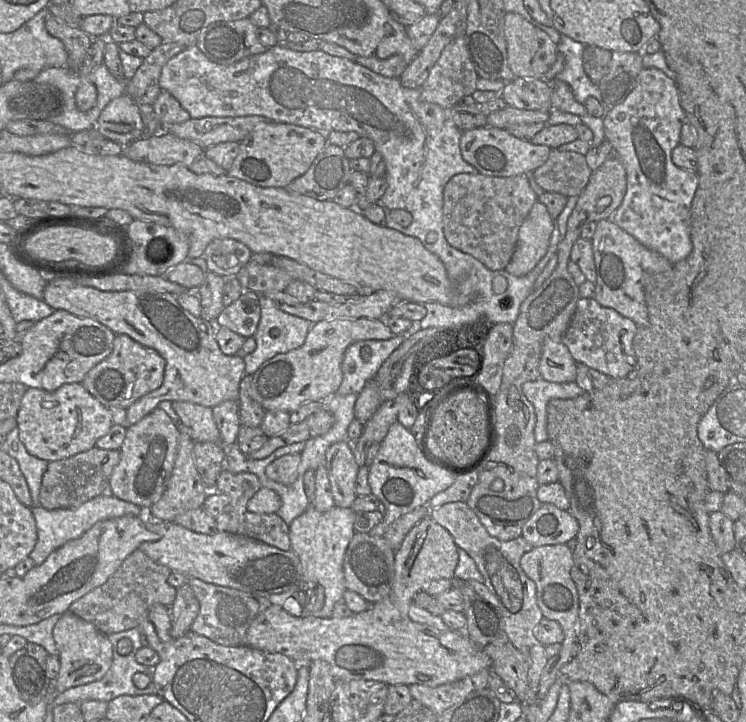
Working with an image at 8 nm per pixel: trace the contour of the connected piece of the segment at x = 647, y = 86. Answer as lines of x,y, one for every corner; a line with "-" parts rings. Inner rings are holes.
645,67
625,100
608,107
603,116
605,139
623,163
627,177
625,196
608,219
672,264
692,252
689,217
699,183
697,172
676,166
671,158
685,121
675,80
657,68

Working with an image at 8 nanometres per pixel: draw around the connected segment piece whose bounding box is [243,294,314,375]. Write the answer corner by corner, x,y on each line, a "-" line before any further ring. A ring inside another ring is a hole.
263,294
258,295
261,318
254,334
256,348
243,358
246,375
252,375
275,355
301,347
311,325
314,324
280,310

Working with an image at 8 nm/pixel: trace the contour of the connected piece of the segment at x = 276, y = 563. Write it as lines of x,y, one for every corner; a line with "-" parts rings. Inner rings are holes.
141,508
139,518
149,531
160,535
160,538
143,542
138,549
172,572
237,589
254,597
267,598
290,590
300,580
301,562
292,550
281,550
253,538
228,532
218,531
211,535
196,533
174,522
159,520
150,512
150,508

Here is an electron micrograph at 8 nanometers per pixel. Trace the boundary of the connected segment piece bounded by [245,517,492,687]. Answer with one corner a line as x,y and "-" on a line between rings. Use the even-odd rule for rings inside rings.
430,517
422,519
404,538
394,555
394,580
389,595
372,604
366,611
345,618
295,617
281,606
270,605
251,622
245,645
269,653
281,653
297,664
314,660
326,661
338,680
373,680
388,685
418,684
437,687
461,680
483,669
492,670
492,659
463,631
441,631
432,626
413,622
408,611
414,596
428,583
439,579
453,579
458,564
457,545
451,534

